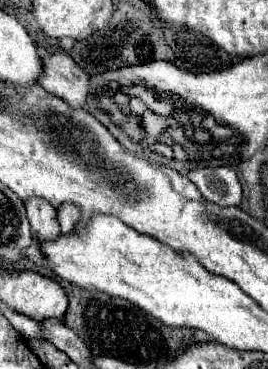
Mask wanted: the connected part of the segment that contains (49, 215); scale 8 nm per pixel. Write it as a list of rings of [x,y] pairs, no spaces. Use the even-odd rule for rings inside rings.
[[[39,197],[25,199],[23,203],[25,203],[25,209],[27,209],[31,229],[37,235],[37,239],[41,239],[41,241],[45,241],[45,237],[55,239],[55,235],[59,231],[57,211],[45,199],[39,199]]]

